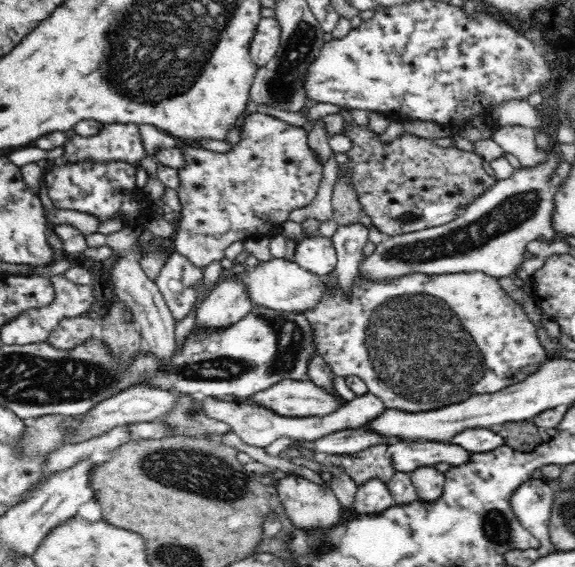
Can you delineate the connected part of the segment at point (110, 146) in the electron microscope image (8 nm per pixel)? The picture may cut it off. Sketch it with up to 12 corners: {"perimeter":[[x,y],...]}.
{"perimeter":[[100,123],[75,133],[57,161],[39,169],[83,162],[124,162],[136,170],[147,149],[135,123]]}

